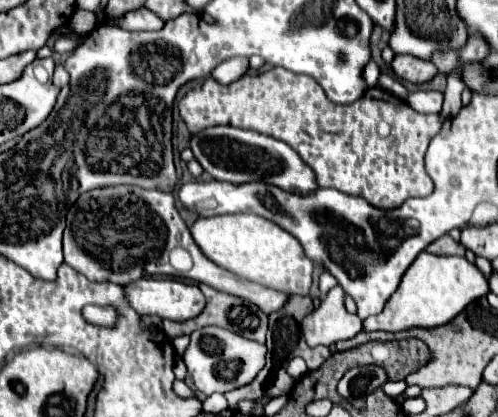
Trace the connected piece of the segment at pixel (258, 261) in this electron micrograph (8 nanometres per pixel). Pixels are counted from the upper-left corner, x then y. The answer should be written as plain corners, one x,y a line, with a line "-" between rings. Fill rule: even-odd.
218,215
198,219
190,231
202,253
230,273
268,285
286,295
308,295
314,263
306,257
300,241
290,237
290,233
276,223
258,215

